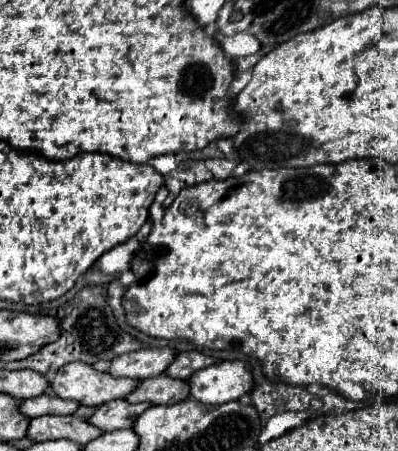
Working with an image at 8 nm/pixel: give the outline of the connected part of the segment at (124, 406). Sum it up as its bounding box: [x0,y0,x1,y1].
[90,399,152,431]

